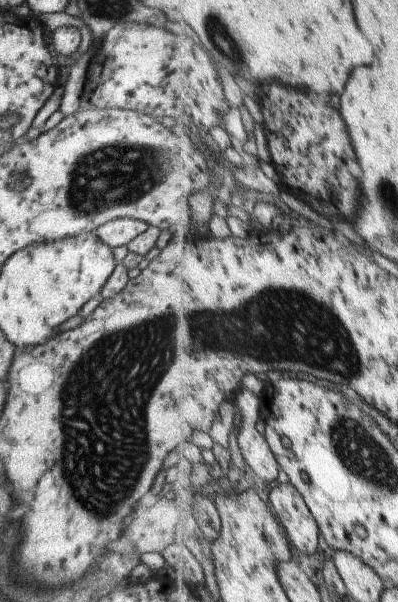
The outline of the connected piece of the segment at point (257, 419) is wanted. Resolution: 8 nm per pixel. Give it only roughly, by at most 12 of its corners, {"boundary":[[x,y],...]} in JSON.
{"boundary":[[237,396],[244,459],[273,484],[280,464],[262,427],[262,399]]}

